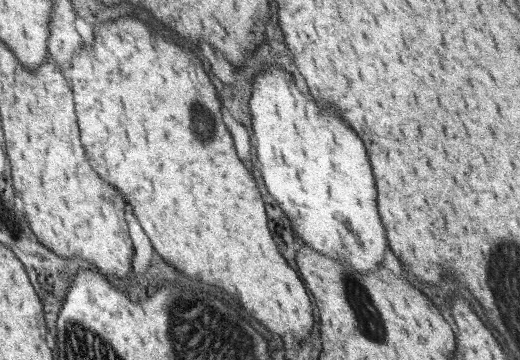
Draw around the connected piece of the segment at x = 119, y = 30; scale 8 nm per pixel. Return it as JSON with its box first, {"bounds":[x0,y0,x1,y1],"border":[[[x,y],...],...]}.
{"bounds":[70,16,314,342],"border":[[[126,16],[126,18],[120,18],[116,22],[104,22],[100,28],[96,28],[96,38],[94,38],[94,44],[90,46],[90,50],[82,48],[82,50],[77,50],[76,54],[74,54],[70,80],[72,80],[72,92],[80,138],[86,156],[89,158],[93,169],[96,170],[96,174],[124,194],[126,202],[132,206],[134,216],[138,218],[140,226],[148,234],[148,238],[150,238],[152,246],[156,248],[156,252],[166,262],[170,262],[170,266],[174,266],[178,272],[186,274],[190,280],[200,280],[204,284],[216,286],[222,292],[226,292],[238,306],[242,306],[266,330],[276,332],[282,338],[284,338],[284,334],[290,332],[296,342],[306,342],[314,322],[314,312],[312,311],[309,291],[300,275],[298,276],[296,271],[282,257],[282,253],[278,250],[277,244],[274,242],[272,234],[270,234],[264,202],[262,202],[260,192],[256,190],[256,181],[252,178],[247,164],[240,164],[240,160],[236,156],[234,142],[230,138],[228,128],[224,126],[224,120],[222,120],[222,110],[220,110],[222,106],[220,106],[220,102],[216,98],[214,86],[208,80],[206,72],[202,70],[202,62],[194,56],[194,52],[186,50],[184,46],[176,46],[174,40],[170,40],[168,36],[164,36],[160,32],[152,32],[152,28],[146,22],[136,20],[134,16]]]}

